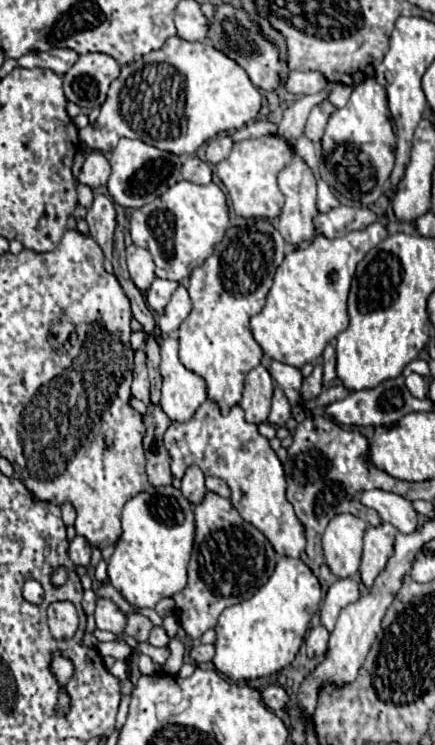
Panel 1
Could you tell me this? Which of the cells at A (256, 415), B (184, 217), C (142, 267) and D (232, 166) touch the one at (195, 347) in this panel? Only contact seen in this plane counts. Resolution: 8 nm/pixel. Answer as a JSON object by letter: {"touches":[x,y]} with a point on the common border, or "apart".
{"A":{"touches":[244,381]},"B":{"touches":[209,255]},"C":"apart","D":{"touches":[259,217]}}

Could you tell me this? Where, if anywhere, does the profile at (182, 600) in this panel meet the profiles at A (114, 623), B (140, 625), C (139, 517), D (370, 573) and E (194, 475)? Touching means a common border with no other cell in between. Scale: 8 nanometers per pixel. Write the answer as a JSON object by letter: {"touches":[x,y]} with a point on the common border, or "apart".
{"A":"apart","B":"apart","C":{"touches":[190,554]},"D":"apart","E":{"touches":[202,500]}}

